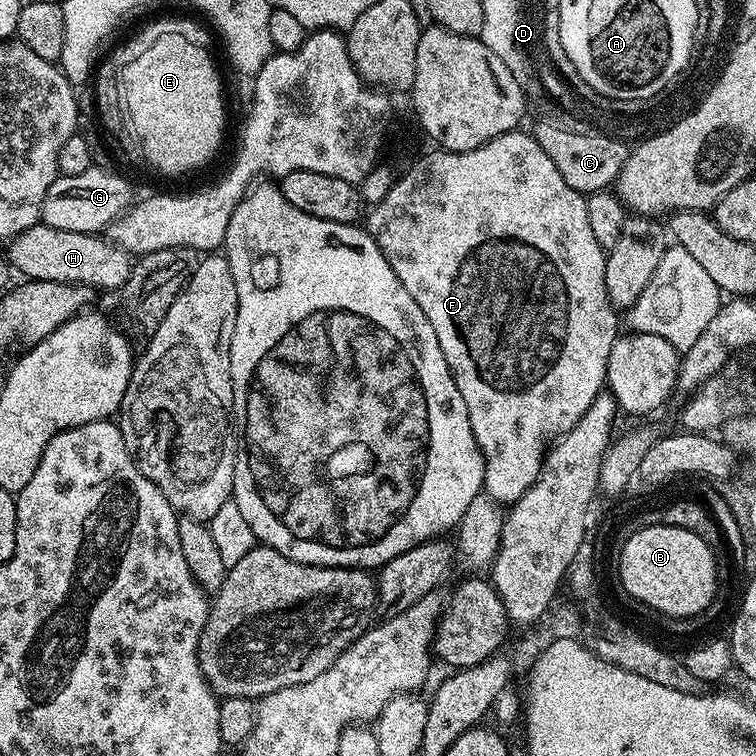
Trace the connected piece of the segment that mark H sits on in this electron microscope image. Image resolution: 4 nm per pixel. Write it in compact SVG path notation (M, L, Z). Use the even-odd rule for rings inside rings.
M38 223L30 230L12 237L6 244L8 263L16 268L28 280L49 280L50 282L62 282L63 284L87 284L93 290L99 288L123 289L128 283L128 275L132 273L133 257L124 249L112 243L107 238L90 232L75 232L74 230L54 230L44 223Z

